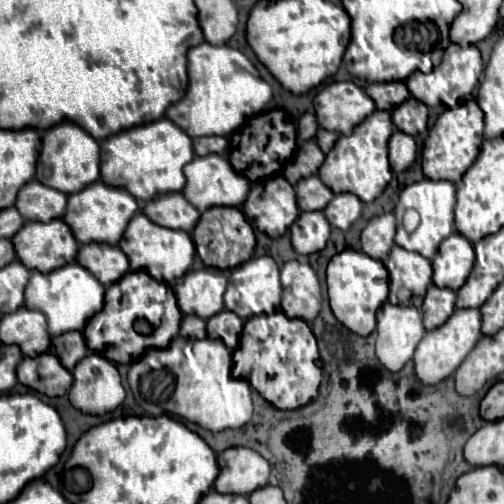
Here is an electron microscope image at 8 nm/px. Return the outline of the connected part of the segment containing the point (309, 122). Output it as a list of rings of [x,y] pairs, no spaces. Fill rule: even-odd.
[[[303,114],[297,124],[299,140],[311,140],[317,134],[317,128],[319,128],[319,124],[315,120],[315,114]]]

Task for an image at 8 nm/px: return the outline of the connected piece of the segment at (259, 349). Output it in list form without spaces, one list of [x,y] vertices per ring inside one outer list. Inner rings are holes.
[[[283,312],[253,316],[243,326],[239,348],[233,352],[233,376],[247,380],[267,402],[279,410],[297,410],[317,398],[323,370],[317,340],[307,322],[287,318]]]

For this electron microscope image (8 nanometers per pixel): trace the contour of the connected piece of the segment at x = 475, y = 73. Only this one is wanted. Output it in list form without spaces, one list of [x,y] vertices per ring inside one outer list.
[[[449,44],[445,56],[443,56],[443,62],[439,66],[435,67],[428,74],[423,72],[413,72],[405,84],[411,92],[413,98],[421,100],[423,104],[428,107],[435,108],[436,106],[443,105],[446,108],[455,108],[462,102],[464,103],[467,94],[477,86],[477,80],[481,76],[481,72],[484,70],[483,58],[481,58],[481,52],[477,46],[459,46],[459,44]]]

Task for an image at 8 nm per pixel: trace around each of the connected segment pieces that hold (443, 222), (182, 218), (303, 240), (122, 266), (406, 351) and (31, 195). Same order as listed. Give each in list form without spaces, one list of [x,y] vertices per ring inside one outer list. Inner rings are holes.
[[[421,180],[421,182],[413,182],[409,186],[405,186],[399,194],[399,200],[395,204],[395,218],[397,218],[397,236],[395,236],[395,242],[401,246],[401,248],[407,248],[407,250],[413,250],[413,252],[419,252],[421,256],[425,258],[433,258],[441,240],[445,240],[451,232],[453,232],[453,208],[455,208],[455,184],[453,182],[447,182],[447,180],[439,180],[439,182],[433,182],[433,180]],[[405,210],[417,210],[419,216],[421,216],[421,222],[417,226],[415,232],[407,232],[403,226],[401,226],[401,216]]]
[[[167,192],[157,196],[155,200],[149,200],[141,206],[141,212],[149,218],[155,220],[155,224],[163,224],[165,228],[175,228],[175,230],[185,230],[193,232],[199,212],[193,208],[181,192]]]
[[[301,212],[299,220],[291,224],[291,244],[299,254],[313,254],[325,248],[329,238],[329,222],[323,212]]]
[[[85,244],[79,248],[77,262],[83,264],[103,286],[113,284],[129,272],[129,260],[117,246],[109,244]]]
[[[385,302],[383,308],[379,308],[375,350],[379,362],[387,370],[399,372],[413,358],[413,352],[423,336],[423,318],[415,306],[393,306]]]
[[[31,180],[19,190],[15,208],[19,208],[19,214],[25,220],[47,222],[53,218],[61,218],[65,212],[65,204],[67,194],[55,192],[55,188],[39,184],[39,180]]]

